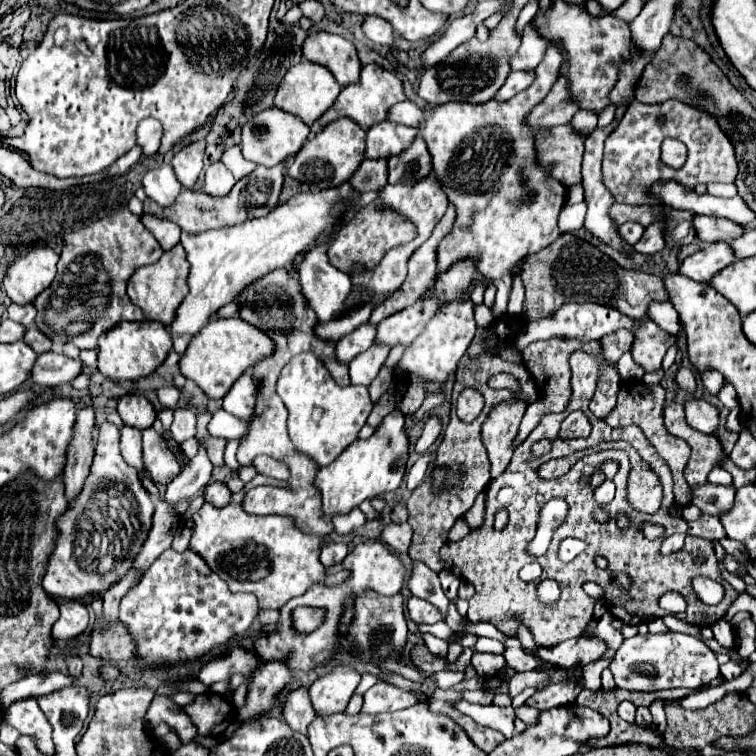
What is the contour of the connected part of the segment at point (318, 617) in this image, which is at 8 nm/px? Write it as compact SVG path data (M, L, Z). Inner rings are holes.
M297 607L291 613L291 623L297 633L311 633L325 621L325 609L321 607Z

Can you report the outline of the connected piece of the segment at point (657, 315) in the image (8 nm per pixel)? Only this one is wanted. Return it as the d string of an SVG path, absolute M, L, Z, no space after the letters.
M663 301L663 303L653 303L651 305L651 319L667 333L671 335L679 335L681 331L681 319L679 313L675 311L671 301Z

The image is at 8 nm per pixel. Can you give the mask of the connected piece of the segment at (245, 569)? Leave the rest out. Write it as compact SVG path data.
M257 475L253 481L246 483L239 491L231 497L227 507L213 507L213 505L203 505L195 515L193 515L193 535L191 535L191 547L209 563L209 567L219 573L219 577L223 577L223 581L227 581L229 589L233 593L253 593L259 599L259 609L279 609L281 605L285 605L291 597L301 595L307 591L307 587L311 587L315 581L327 586L338 585L350 577L350 571L343 570L335 575L326 576L325 567L319 561L319 537L311 537L305 533L299 533L295 529L295 525L291 525L289 517L281 517L281 515L253 515L247 513L243 509L243 499L245 493L251 488L261 485L280 486L280 481L272 477Z

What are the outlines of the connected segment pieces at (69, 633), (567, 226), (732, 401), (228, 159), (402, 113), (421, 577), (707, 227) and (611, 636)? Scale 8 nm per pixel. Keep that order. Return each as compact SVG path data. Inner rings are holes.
M67 601L59 609L61 609L61 617L53 625L53 637L57 641L77 639L89 627L87 607L79 601Z
M573 205L573 211L567 211L567 215L559 217L559 229L561 233L575 233L577 229L583 227L583 205Z
M725 381L723 383L723 387L721 387L721 391L717 393L717 399L727 407L727 409L735 409L739 403L737 403L737 397L735 397L735 389L731 387L731 383L729 381Z
M233 145L231 149L227 149L227 151L223 153L223 159L221 159L221 161L223 161L225 167L233 173L235 179L243 179L243 177L247 177L247 175L253 173L255 167L257 167L253 161L247 161L247 159L243 157L239 145Z
M403 101L403 103L397 103L391 107L391 111L387 113L387 121L419 127L423 121L423 111L419 111L419 107L413 105L411 101Z
M413 561L413 567L411 567L411 575L409 575L409 591L429 603L433 603L437 609L441 611L447 611L447 605L449 605L449 599L439 583L439 577L433 569L427 569L425 563L419 563L419 561Z
M695 215L695 231L699 241L733 241L745 233L745 229L733 221L707 215Z
M606 611L597 623L596 634L594 637L603 639L605 643L609 645L609 649L617 650L624 641L624 637L612 627L612 620L613 616L609 611Z

